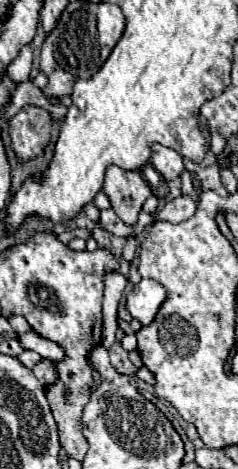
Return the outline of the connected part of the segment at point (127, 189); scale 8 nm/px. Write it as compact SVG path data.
M118 166L106 170L102 192L120 220L138 220L142 204L152 194L138 170L120 170Z

